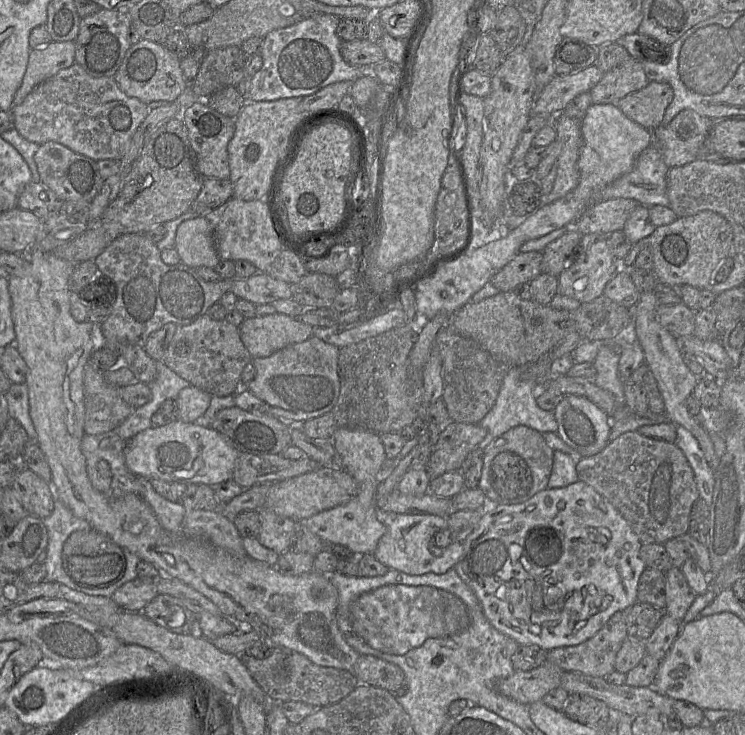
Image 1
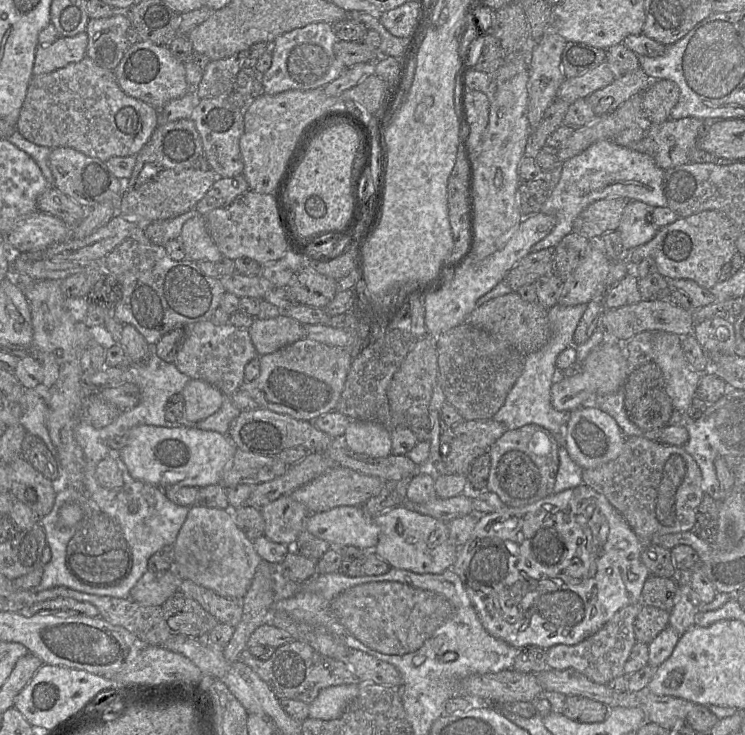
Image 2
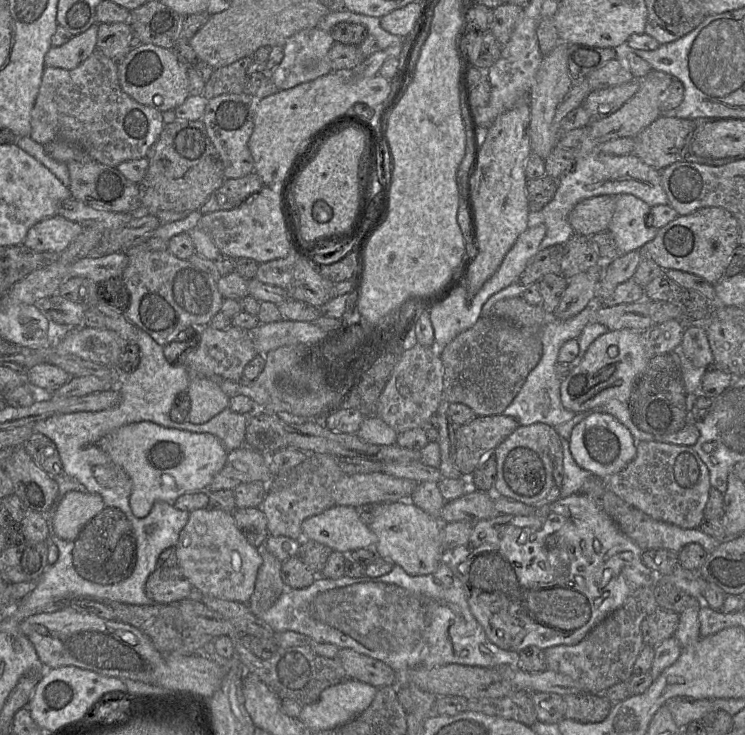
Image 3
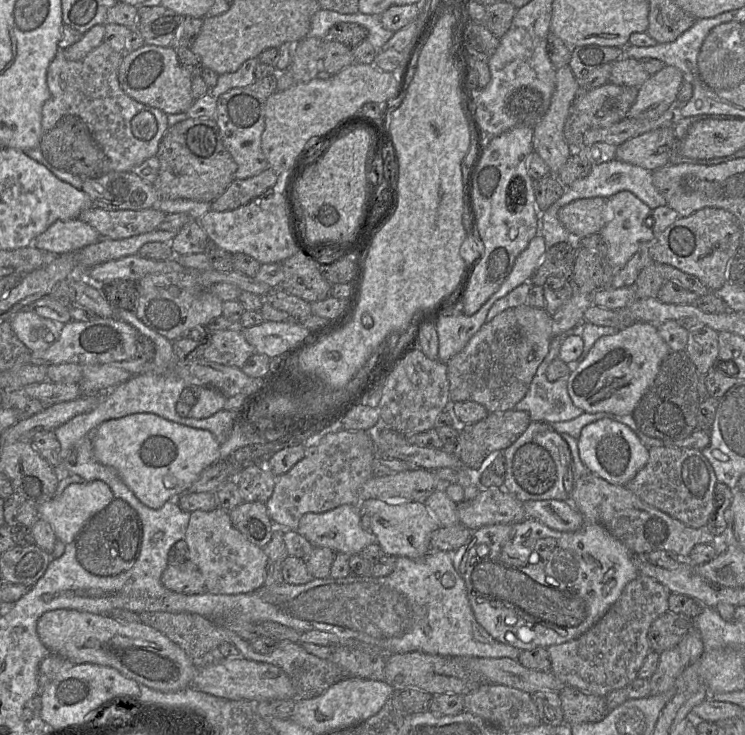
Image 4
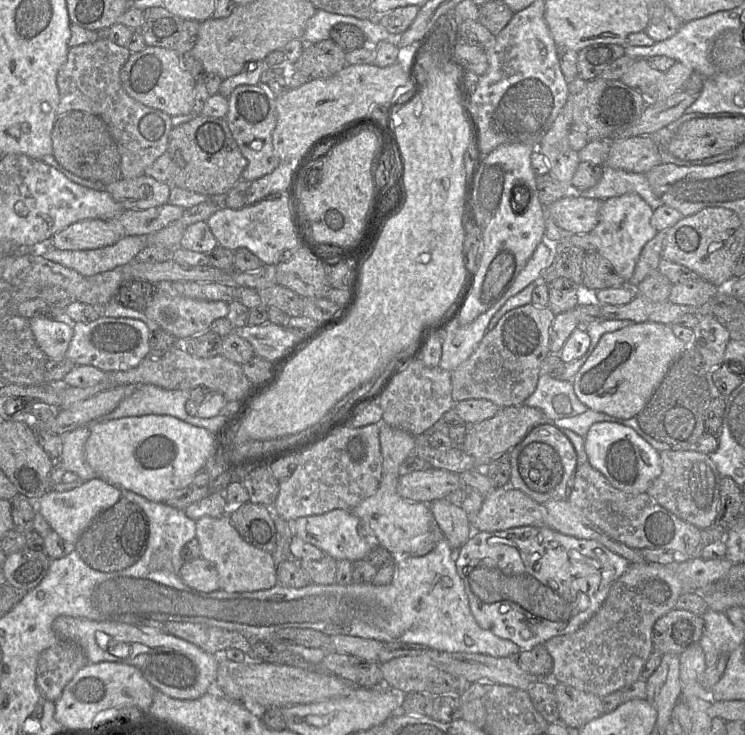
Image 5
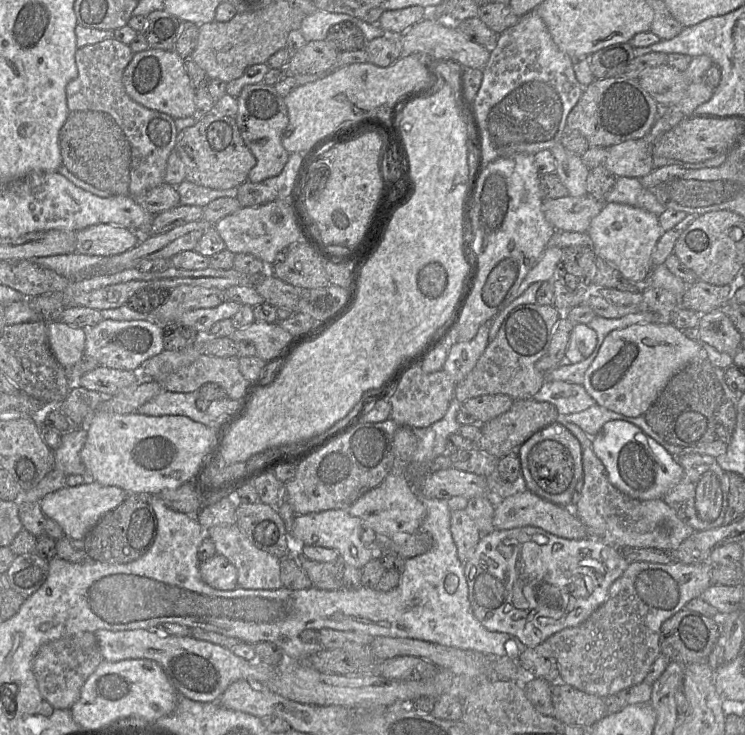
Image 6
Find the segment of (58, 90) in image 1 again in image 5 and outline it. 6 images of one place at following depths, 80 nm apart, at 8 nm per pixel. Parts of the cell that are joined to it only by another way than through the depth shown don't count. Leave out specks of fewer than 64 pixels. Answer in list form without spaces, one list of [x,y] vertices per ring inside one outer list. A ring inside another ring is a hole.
[[[107,37],[70,47],[67,60],[59,69],[56,84],[59,90],[57,115],[81,111],[100,117],[109,127],[121,151],[123,178],[143,176],[146,169],[166,153],[173,128],[171,117],[131,98],[123,89],[120,71],[131,52]]]

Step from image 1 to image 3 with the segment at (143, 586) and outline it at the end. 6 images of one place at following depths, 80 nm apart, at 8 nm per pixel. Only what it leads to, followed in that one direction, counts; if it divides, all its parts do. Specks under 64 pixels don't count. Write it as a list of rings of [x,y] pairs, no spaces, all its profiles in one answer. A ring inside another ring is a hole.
[[[178,567],[157,568],[147,579],[146,595],[156,604],[177,603],[189,598],[191,583]]]

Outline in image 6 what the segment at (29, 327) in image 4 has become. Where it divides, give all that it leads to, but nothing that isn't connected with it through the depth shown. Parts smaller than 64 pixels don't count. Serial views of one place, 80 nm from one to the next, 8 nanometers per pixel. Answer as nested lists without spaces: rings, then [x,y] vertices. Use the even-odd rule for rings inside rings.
[[[61,321],[47,323],[50,348],[56,360],[64,367],[71,368],[84,357],[85,332]]]

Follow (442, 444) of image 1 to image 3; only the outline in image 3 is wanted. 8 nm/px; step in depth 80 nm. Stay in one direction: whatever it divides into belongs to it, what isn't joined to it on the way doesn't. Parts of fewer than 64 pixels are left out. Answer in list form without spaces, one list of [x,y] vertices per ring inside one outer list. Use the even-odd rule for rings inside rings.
[[[503,413],[477,416],[459,426],[454,447],[454,465],[464,476],[469,476],[485,456],[494,454],[494,449],[518,427],[518,421]]]

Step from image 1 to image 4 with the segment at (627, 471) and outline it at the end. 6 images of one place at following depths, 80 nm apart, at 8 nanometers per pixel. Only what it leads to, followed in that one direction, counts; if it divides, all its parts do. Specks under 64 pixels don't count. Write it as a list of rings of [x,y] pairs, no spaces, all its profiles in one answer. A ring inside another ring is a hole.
[[[651,447],[646,465],[625,487],[643,502],[693,528],[706,526],[718,483],[713,466],[703,453],[686,447]]]

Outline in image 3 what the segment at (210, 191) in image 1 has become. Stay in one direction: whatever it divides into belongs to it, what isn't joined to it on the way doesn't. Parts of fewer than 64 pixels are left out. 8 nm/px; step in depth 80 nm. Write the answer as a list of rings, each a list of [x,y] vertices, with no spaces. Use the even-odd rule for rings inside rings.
[[[251,172],[240,178],[225,179],[198,211],[201,214],[207,214],[233,209],[242,204],[249,196],[260,191],[263,186],[263,181],[256,172]]]

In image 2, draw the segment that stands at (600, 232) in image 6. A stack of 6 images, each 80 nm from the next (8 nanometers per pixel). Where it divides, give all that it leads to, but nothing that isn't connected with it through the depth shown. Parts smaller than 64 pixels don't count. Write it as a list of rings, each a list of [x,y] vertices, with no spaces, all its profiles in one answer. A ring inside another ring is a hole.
[[[628,201],[617,231],[620,233],[623,246],[628,251],[651,241],[657,230],[653,223],[648,222],[651,208],[640,201]]]

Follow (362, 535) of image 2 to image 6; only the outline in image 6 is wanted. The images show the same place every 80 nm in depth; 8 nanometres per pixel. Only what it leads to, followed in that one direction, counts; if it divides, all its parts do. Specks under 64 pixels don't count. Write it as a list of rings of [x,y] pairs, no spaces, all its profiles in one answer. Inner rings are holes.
[[[332,509],[319,513],[295,515],[291,537],[297,546],[319,546],[335,550],[345,565],[362,569],[376,558],[375,546],[365,546],[361,541],[362,521],[350,515],[346,509]]]

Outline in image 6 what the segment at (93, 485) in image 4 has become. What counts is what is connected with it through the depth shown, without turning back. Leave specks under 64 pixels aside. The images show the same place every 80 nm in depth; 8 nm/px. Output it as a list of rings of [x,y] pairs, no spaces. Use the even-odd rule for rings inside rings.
[[[87,478],[84,485],[65,486],[56,492],[47,494],[39,503],[44,515],[55,520],[62,527],[65,537],[83,540],[102,516],[118,507],[126,497],[127,492],[119,487],[105,486]]]

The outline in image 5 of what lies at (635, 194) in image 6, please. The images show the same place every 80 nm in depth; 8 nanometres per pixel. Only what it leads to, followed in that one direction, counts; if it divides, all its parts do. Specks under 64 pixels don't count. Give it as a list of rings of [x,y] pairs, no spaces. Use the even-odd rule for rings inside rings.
[[[602,165],[602,167],[603,172],[599,182],[585,191],[576,193],[602,201],[626,193],[636,193],[649,204],[653,211],[664,205],[653,192],[646,174],[628,172],[606,165]]]

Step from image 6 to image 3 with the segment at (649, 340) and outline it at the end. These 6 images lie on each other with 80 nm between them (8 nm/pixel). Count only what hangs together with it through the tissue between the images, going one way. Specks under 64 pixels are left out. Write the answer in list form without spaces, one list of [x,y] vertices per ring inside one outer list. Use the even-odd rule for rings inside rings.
[[[622,329],[607,332],[589,346],[580,365],[561,381],[563,406],[577,414],[611,400],[628,402],[637,378],[654,356],[653,347],[644,339],[643,331]]]

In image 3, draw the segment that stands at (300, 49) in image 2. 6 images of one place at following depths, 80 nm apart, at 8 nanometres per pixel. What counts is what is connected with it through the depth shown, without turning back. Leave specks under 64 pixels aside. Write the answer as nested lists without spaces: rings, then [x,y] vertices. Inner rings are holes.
[[[318,27],[304,29],[288,38],[284,57],[272,73],[278,90],[293,88],[329,74],[329,50],[334,43],[329,31]]]

